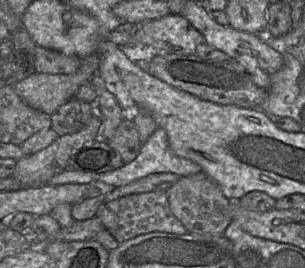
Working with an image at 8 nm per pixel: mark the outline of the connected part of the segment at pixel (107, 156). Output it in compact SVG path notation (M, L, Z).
M94 140L75 152L68 161L67 168L85 173L107 173L121 168L121 160L108 142Z

